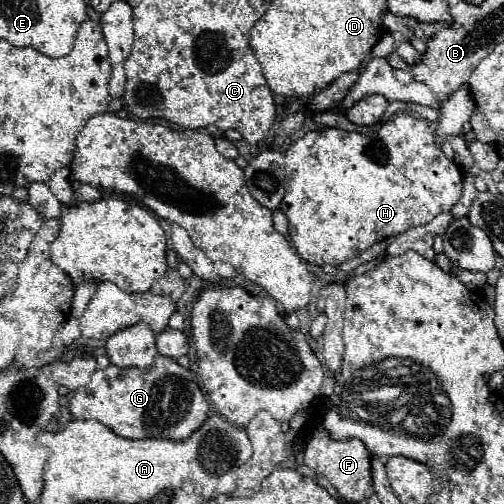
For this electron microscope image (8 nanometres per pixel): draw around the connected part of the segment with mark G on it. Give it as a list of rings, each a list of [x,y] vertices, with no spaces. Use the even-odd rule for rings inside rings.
[[[156,356],[154,364],[144,370],[134,368],[134,366],[120,368],[116,364],[110,364],[104,370],[96,370],[86,388],[80,388],[72,398],[74,418],[98,420],[124,438],[158,436],[158,438],[170,438],[170,440],[184,440],[208,418],[208,410],[210,410],[208,400],[202,388],[198,386],[196,374],[192,370],[182,368],[174,358],[168,358],[168,356]]]

